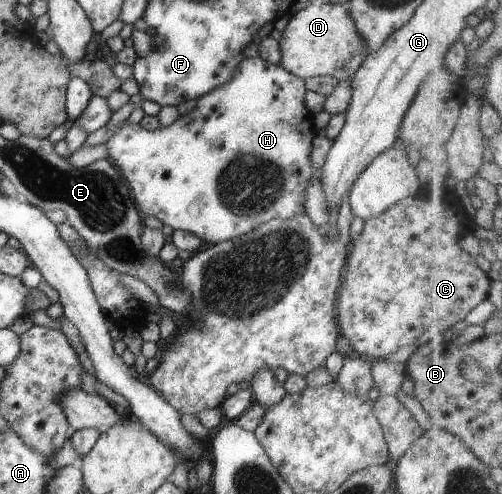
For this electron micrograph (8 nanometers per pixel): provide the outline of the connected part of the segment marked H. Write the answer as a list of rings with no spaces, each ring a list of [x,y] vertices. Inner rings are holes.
[[[258,56],[252,58],[244,58],[238,67],[232,73],[232,79],[226,81],[224,85],[212,89],[208,93],[201,95],[196,101],[195,106],[187,113],[178,117],[167,125],[160,126],[155,130],[148,131],[142,129],[138,124],[122,125],[106,143],[106,151],[108,151],[108,159],[119,169],[121,176],[129,187],[133,202],[138,209],[142,211],[142,216],[150,215],[156,217],[158,221],[169,225],[173,230],[180,229],[182,231],[193,233],[207,243],[220,243],[239,235],[244,235],[248,229],[256,227],[261,223],[265,223],[269,219],[290,219],[298,213],[304,213],[304,195],[305,189],[310,178],[312,178],[312,167],[310,163],[310,149],[312,149],[312,137],[315,128],[312,126],[311,115],[304,108],[304,93],[307,89],[305,83],[300,77],[288,73],[286,69],[282,69],[277,65],[270,65],[262,61]]]

